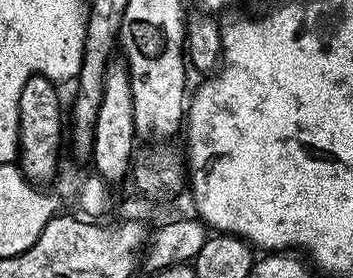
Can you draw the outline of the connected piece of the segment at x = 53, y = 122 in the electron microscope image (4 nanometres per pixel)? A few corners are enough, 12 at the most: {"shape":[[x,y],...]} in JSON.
{"shape":[[32,75],[19,99],[19,167],[42,186],[57,177],[59,87]]}

